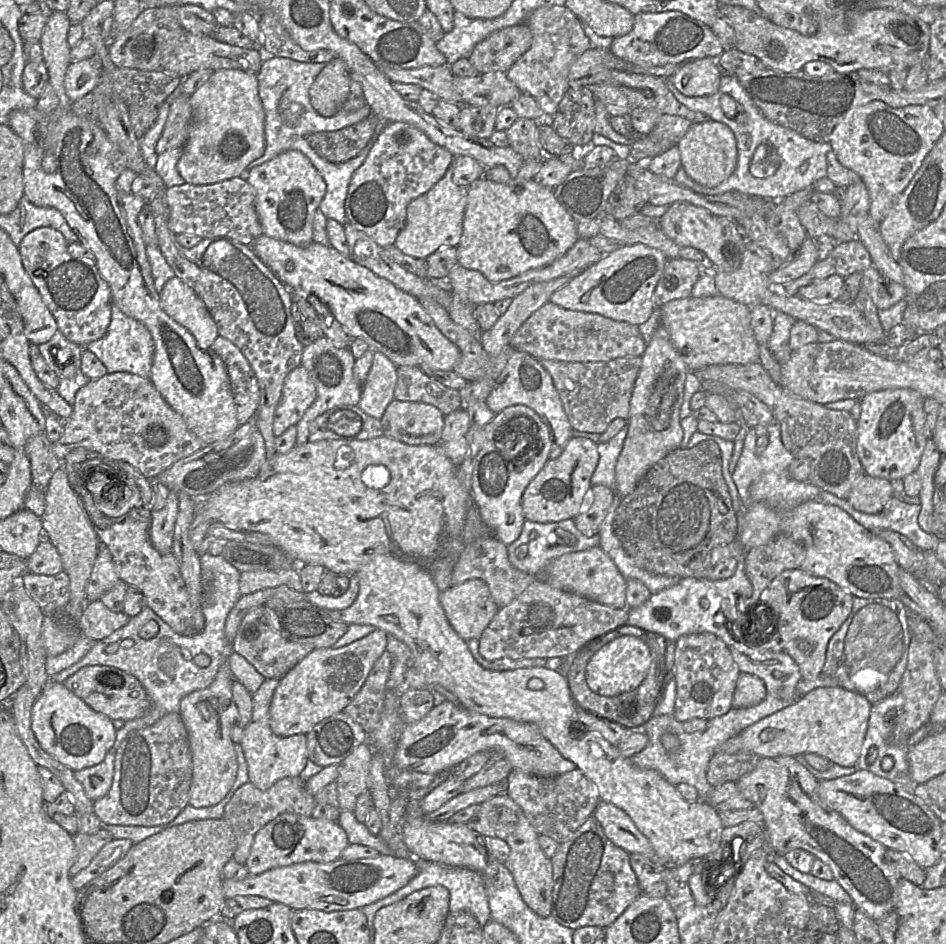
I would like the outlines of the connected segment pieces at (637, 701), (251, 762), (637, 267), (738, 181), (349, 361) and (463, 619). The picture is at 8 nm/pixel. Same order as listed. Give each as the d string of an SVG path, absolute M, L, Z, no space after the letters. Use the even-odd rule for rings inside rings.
M625 624L615 630L612 630L604 635L596 637L588 642L577 652L569 654L564 658L560 673L566 676L571 695L576 703L585 710L588 710L595 715L619 723L628 729L640 727L644 725L653 715L654 710L661 699L662 691L665 685L665 654L667 640L654 632L645 631L638 627ZM631 635L641 639L648 647L651 657L651 664L646 678L635 689L624 692L617 696L602 696L590 689L586 681L586 666L591 657L604 645L612 640L623 636Z
M265 679L252 695L252 717L244 729L240 742L248 767L249 782L260 790L269 789L281 779L299 777L308 762L306 735L296 734L289 737L279 737L270 728L270 705L278 683L277 679Z
M646 244L622 245L555 291L549 302L567 310L595 313L615 321L642 325L656 310L653 294L667 260L663 252Z
M723 73L719 89L708 96L689 97L682 94L666 79L666 86L674 97L690 110L707 115L711 120L726 124L734 133L737 144L737 164L732 174L721 184L713 188L705 187L692 180L680 167L673 178L678 183L691 187L695 192L707 195L720 195L737 191L749 196L758 196L766 200L778 200L792 193L811 187L820 178L827 176L827 154L832 151L829 142L809 140L794 130L769 121L751 100L737 77ZM722 95L732 97L736 103L736 117L729 117L722 109Z
M326 337L319 338L304 348L301 365L306 368L312 377L317 388L317 397L296 424L296 445L303 445L308 442L310 425L318 416L336 407L355 406L360 402L363 383L360 383L354 377L353 367L355 361L356 358L351 353L349 347L337 348Z
M480 579L454 585L441 592L439 599L449 623L466 641L479 640L500 609Z

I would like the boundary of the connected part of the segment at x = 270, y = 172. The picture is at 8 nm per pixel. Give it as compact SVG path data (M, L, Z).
M286 150L254 167L247 182L256 193L256 211L263 234L296 246L313 242L313 219L325 195L326 183L302 152Z

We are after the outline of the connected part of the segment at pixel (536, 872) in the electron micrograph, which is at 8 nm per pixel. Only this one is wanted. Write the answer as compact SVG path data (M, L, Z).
M499 794L481 803L474 816L466 824L482 837L499 838L508 844L509 855L504 865L511 872L523 901L540 917L550 916L553 888L551 860L541 849L538 843L538 833L525 816L522 808L507 794Z

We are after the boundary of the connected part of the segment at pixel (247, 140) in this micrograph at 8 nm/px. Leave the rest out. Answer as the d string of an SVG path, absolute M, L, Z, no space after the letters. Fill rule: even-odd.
M237 69L215 71L207 82L190 96L193 110L189 138L177 163L177 171L185 183L208 185L239 177L246 167L265 151L265 113L258 93L257 74Z

